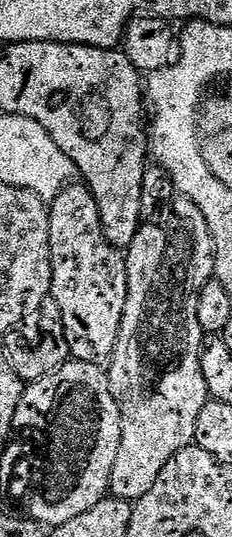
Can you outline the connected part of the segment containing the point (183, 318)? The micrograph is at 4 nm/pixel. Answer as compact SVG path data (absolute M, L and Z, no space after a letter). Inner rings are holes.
M182 253L176 257L166 255L160 263L154 262L154 267L154 273L142 269L133 272L118 346L114 348L114 356L108 365L112 395L122 416L120 451L116 455L116 464L112 466L109 496L131 503L148 495L168 459L193 442L196 419L200 419L200 411L204 411L206 402L211 400L201 367L204 332L197 315L203 287L196 287L196 273L182 271Z

